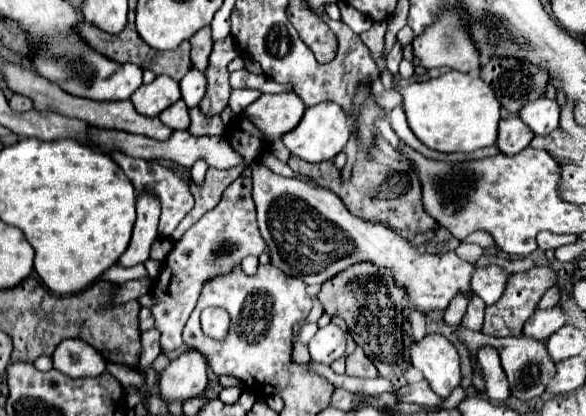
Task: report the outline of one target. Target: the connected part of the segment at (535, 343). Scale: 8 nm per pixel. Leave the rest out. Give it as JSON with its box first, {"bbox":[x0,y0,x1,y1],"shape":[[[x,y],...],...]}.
{"bbox":[455,324,555,400],"shape":[[[463,324],[457,326],[455,336],[459,338],[459,342],[466,346],[470,352],[477,351],[484,345],[490,345],[497,349],[501,356],[501,366],[509,378],[511,384],[511,394],[519,400],[531,400],[535,396],[541,396],[549,384],[549,380],[555,376],[555,362],[551,360],[549,352],[547,352],[547,342],[545,340],[535,340],[529,336],[517,336],[517,338],[493,338],[482,332],[473,332],[469,328],[465,328]]]}

